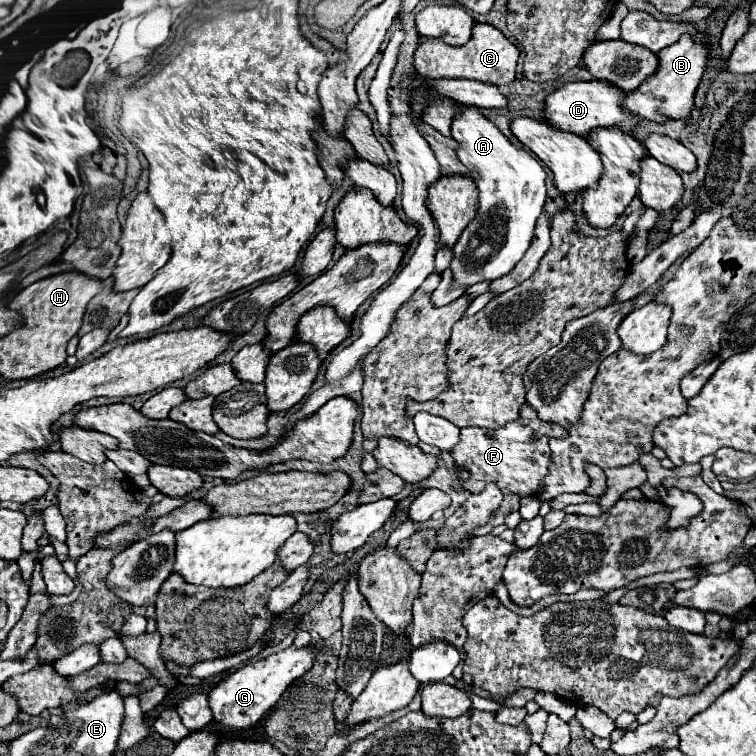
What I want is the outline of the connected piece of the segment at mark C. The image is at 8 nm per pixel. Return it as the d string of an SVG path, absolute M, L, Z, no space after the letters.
M475 23L471 39L461 47L453 47L437 39L419 39L413 67L425 79L473 79L493 85L509 85L515 81L519 55L521 51L497 27L489 23Z

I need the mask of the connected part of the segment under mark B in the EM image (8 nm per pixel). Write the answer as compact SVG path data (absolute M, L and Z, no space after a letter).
M697 27L695 35L683 33L677 43L659 51L657 75L649 77L637 91L629 93L627 101L623 103L625 111L635 113L641 119L651 119L657 123L663 123L667 119L687 119L693 109L695 89L707 69L709 51L711 51L711 43L709 43L709 33L705 31L705 27L703 29Z

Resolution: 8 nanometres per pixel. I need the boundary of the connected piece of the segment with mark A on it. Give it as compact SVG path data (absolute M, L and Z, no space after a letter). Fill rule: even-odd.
M457 107L459 109L451 125L451 135L461 145L461 149L457 149L457 157L465 167L469 167L471 177L479 189L479 211L453 247L455 261L451 263L451 269L455 273L455 285L473 285L479 281L493 281L507 275L529 249L535 221L541 215L547 199L547 173L529 151L521 149L509 137L505 137L497 129L497 125L491 123L477 107ZM481 227L493 227L501 235L499 247L485 261L465 261L471 257L471 237L475 237Z

